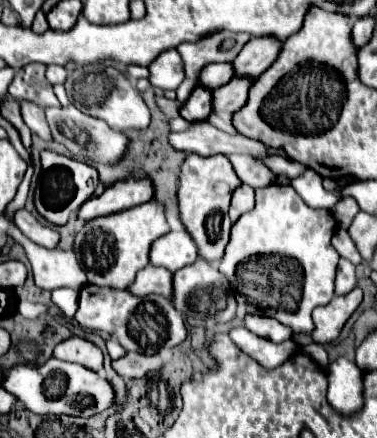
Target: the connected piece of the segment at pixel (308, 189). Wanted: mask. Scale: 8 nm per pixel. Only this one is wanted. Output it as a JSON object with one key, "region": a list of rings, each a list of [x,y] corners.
{"region":[[[307,169],[301,177],[297,179],[289,179],[289,183],[293,183],[295,191],[299,191],[299,195],[311,205],[311,207],[325,207],[331,209],[337,201],[339,195],[337,193],[329,193],[323,187],[323,177],[319,177],[313,169]]]}

